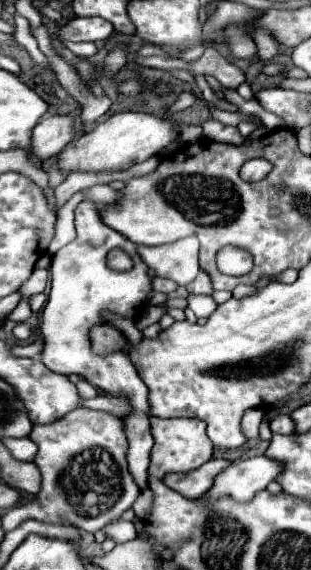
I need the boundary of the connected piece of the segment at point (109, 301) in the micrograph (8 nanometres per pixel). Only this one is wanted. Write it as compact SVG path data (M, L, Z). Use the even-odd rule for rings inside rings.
M81 201L75 209L75 229L77 237L61 247L51 261L51 293L49 301L41 313L41 327L39 335L43 339L43 351L41 351L41 361L47 369L53 373L63 373L71 375L77 373L83 379L87 379L91 385L95 385L101 391L109 391L109 395L125 395L133 403L131 415L127 415L125 421L125 431L129 439L129 469L141 489L147 487L147 469L149 469L149 455L153 449L153 437L149 433L149 389L137 375L137 369L133 367L127 351L113 351L109 355L97 355L91 349L91 329L95 325L111 325L105 317L103 311L121 315L125 319L137 319L137 315L143 313L147 305L147 295L153 291L151 287L151 277L147 273L147 267L143 259L137 253L137 245L119 235L117 231L109 229L107 225L101 223L99 219L99 205L93 201ZM121 247L127 251L135 263L131 271L119 273L111 271L105 265L105 255L109 249Z

